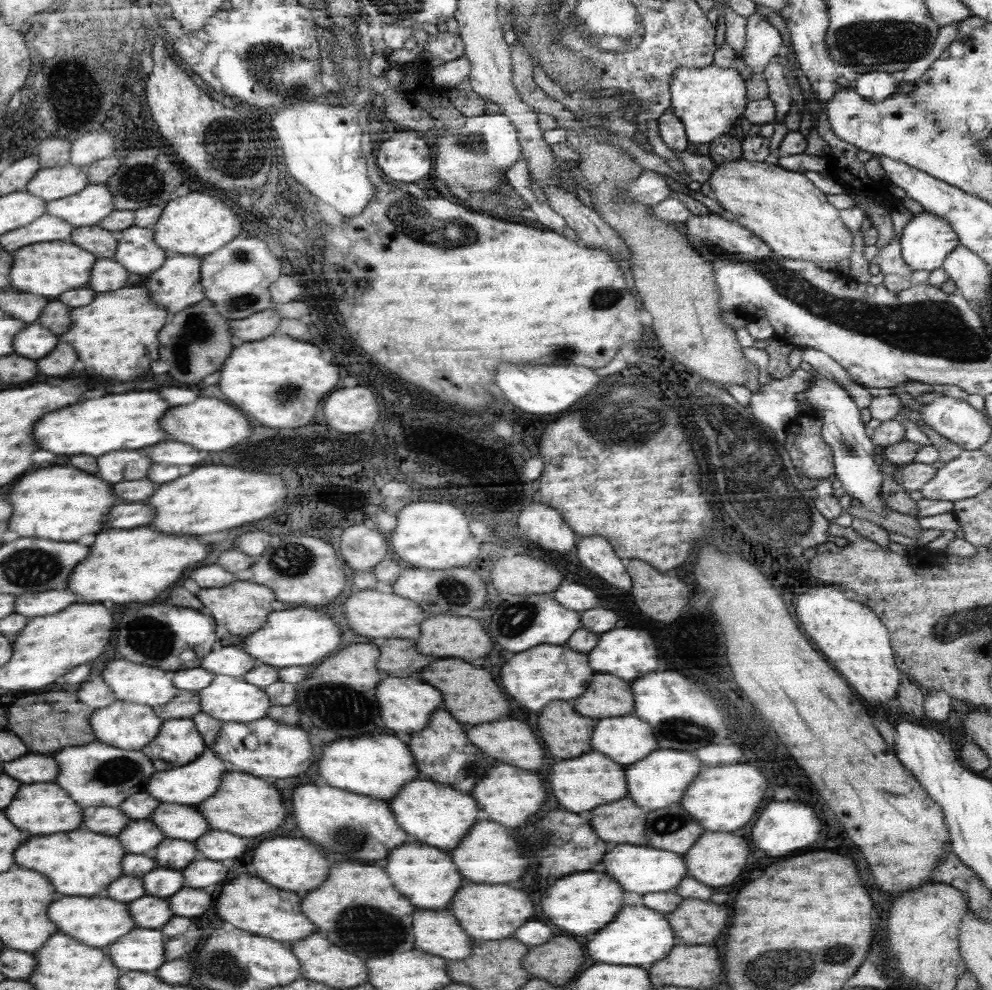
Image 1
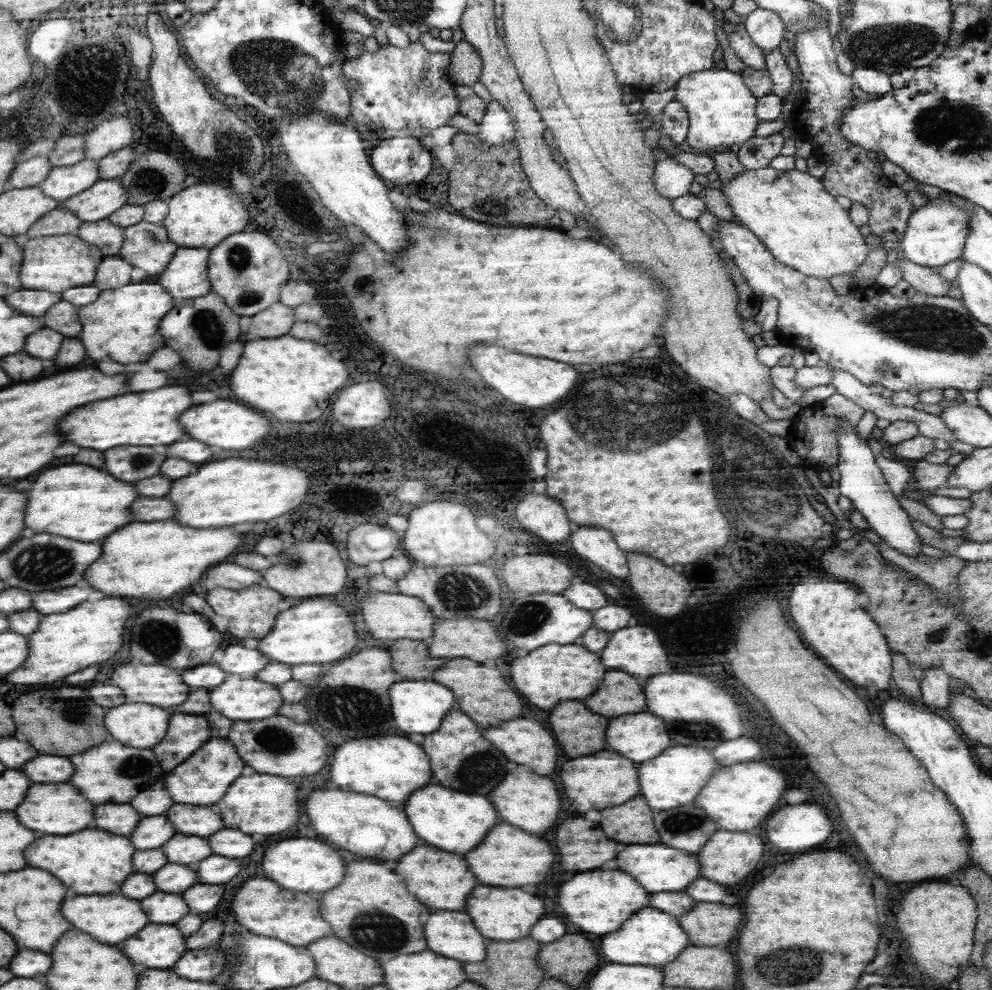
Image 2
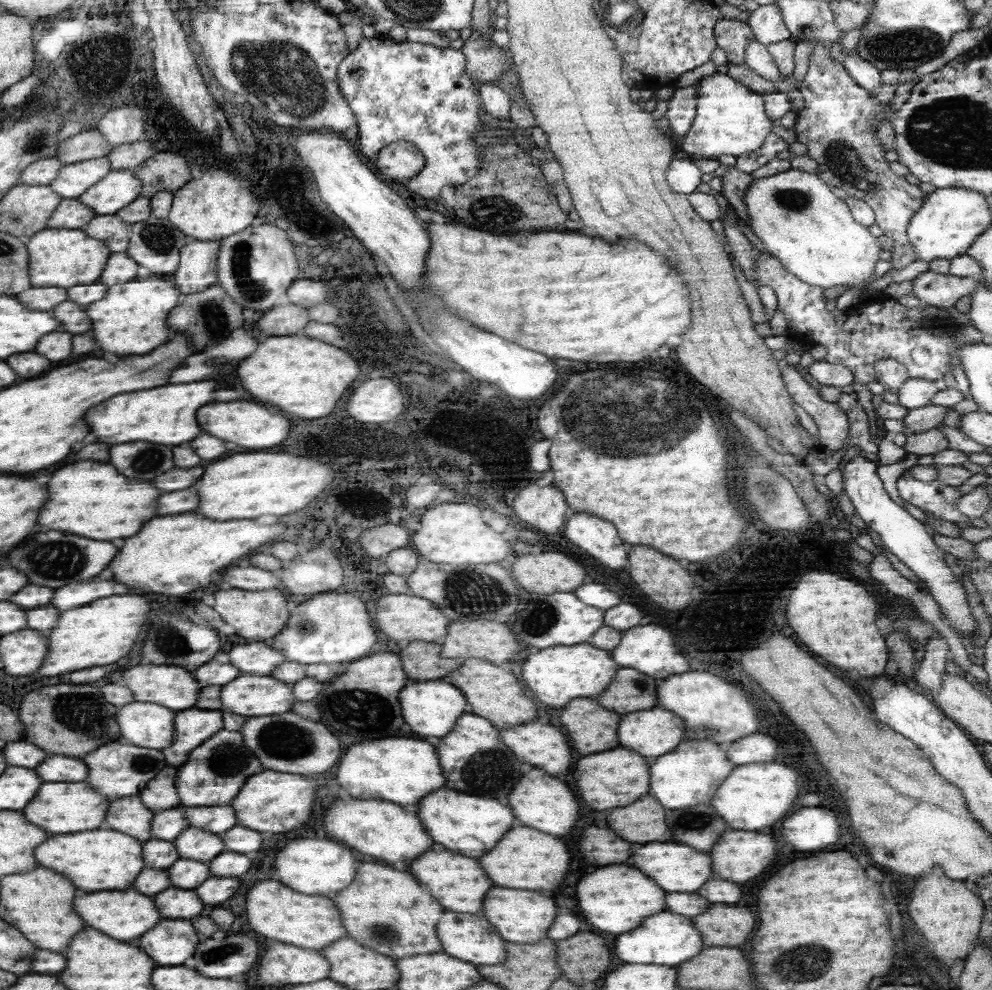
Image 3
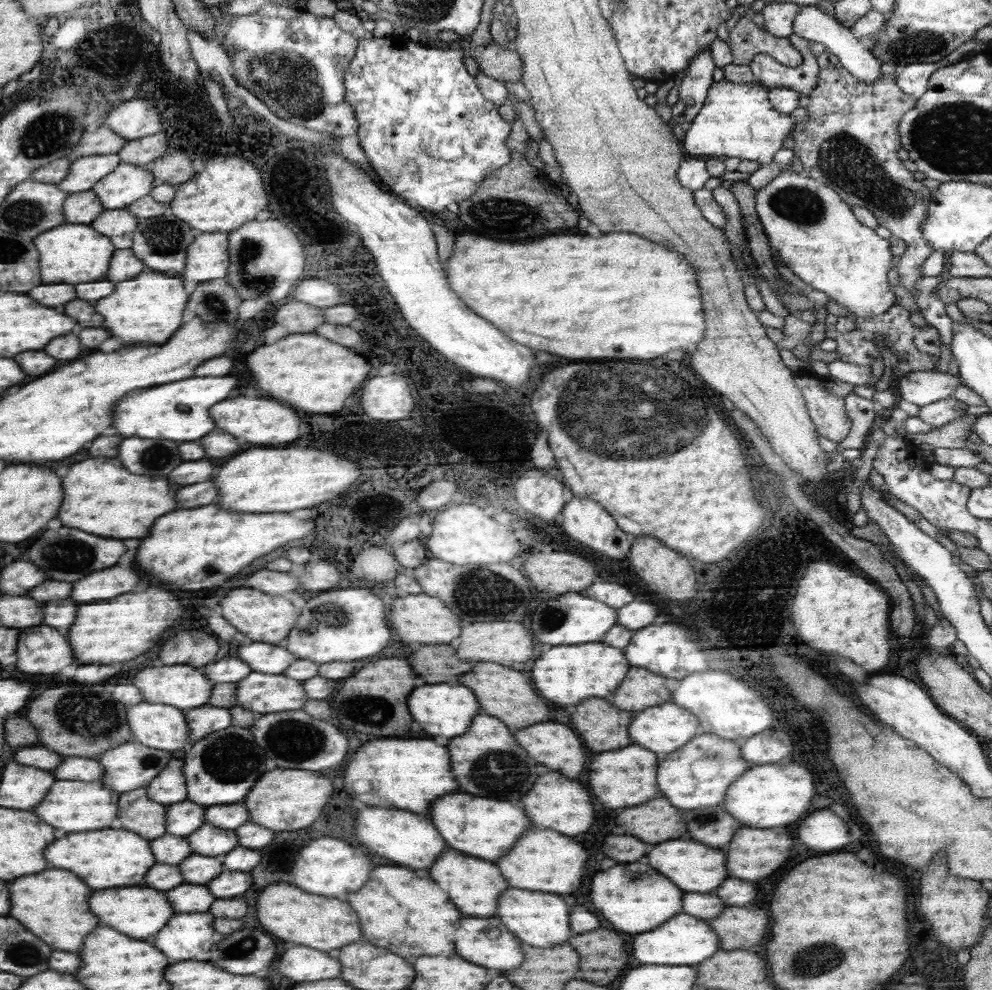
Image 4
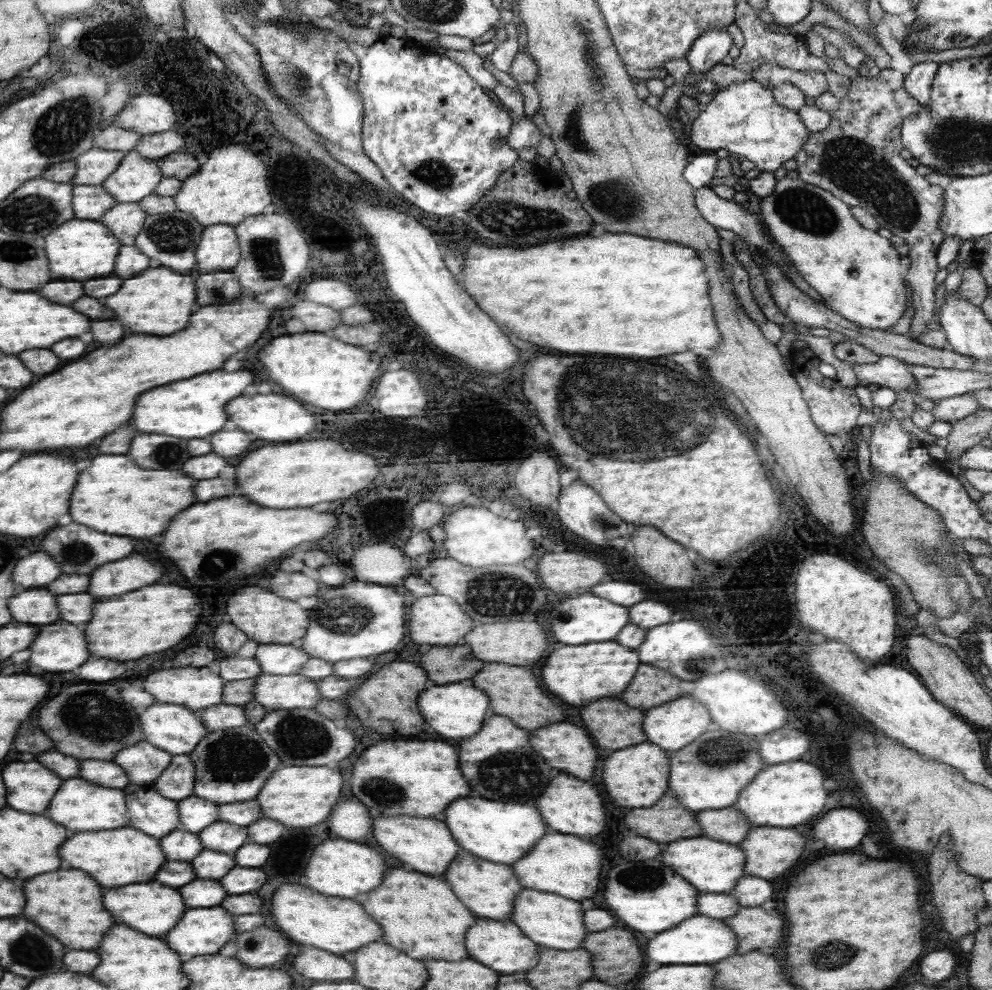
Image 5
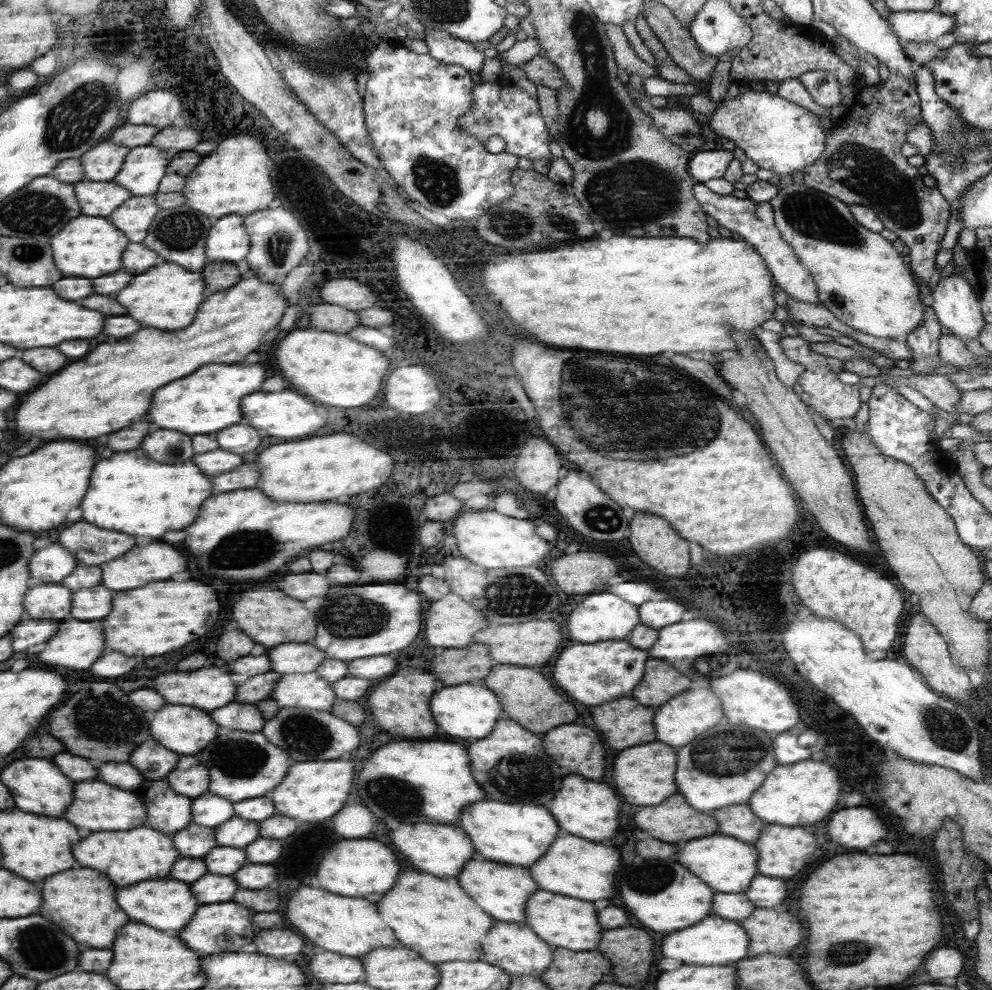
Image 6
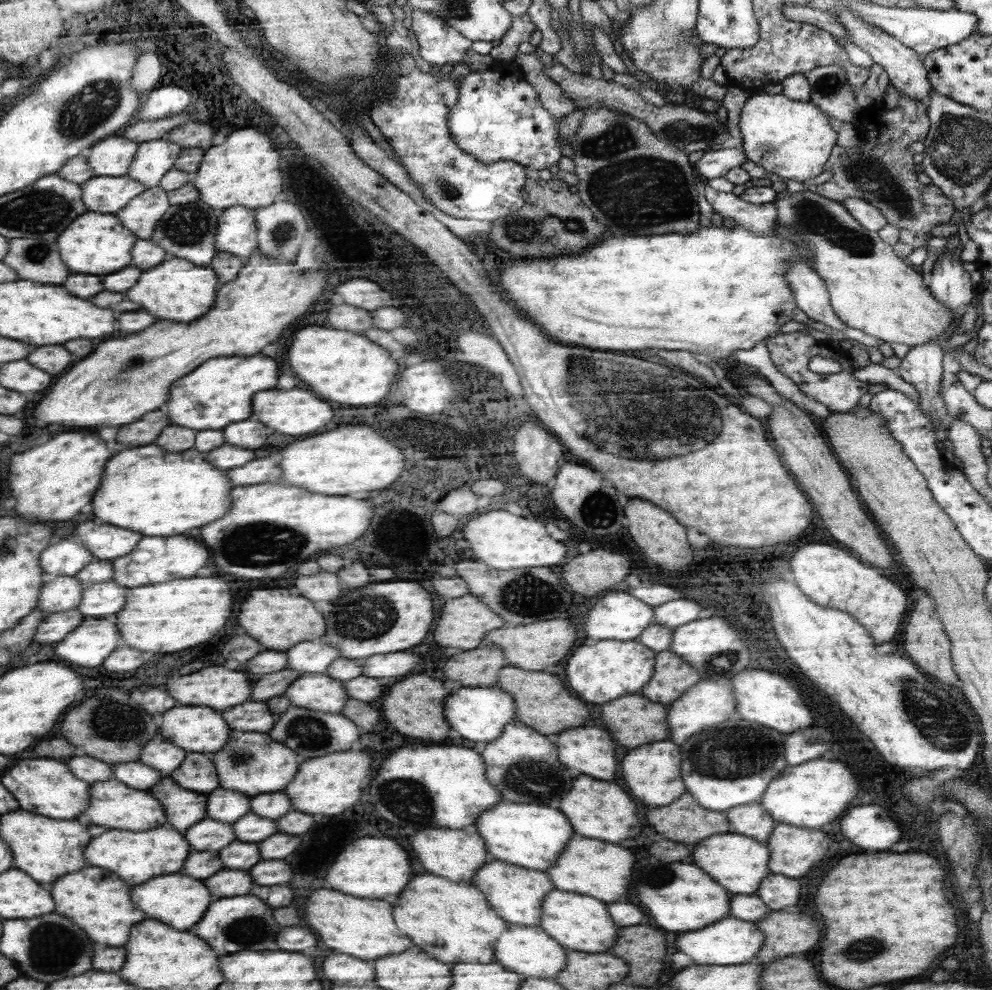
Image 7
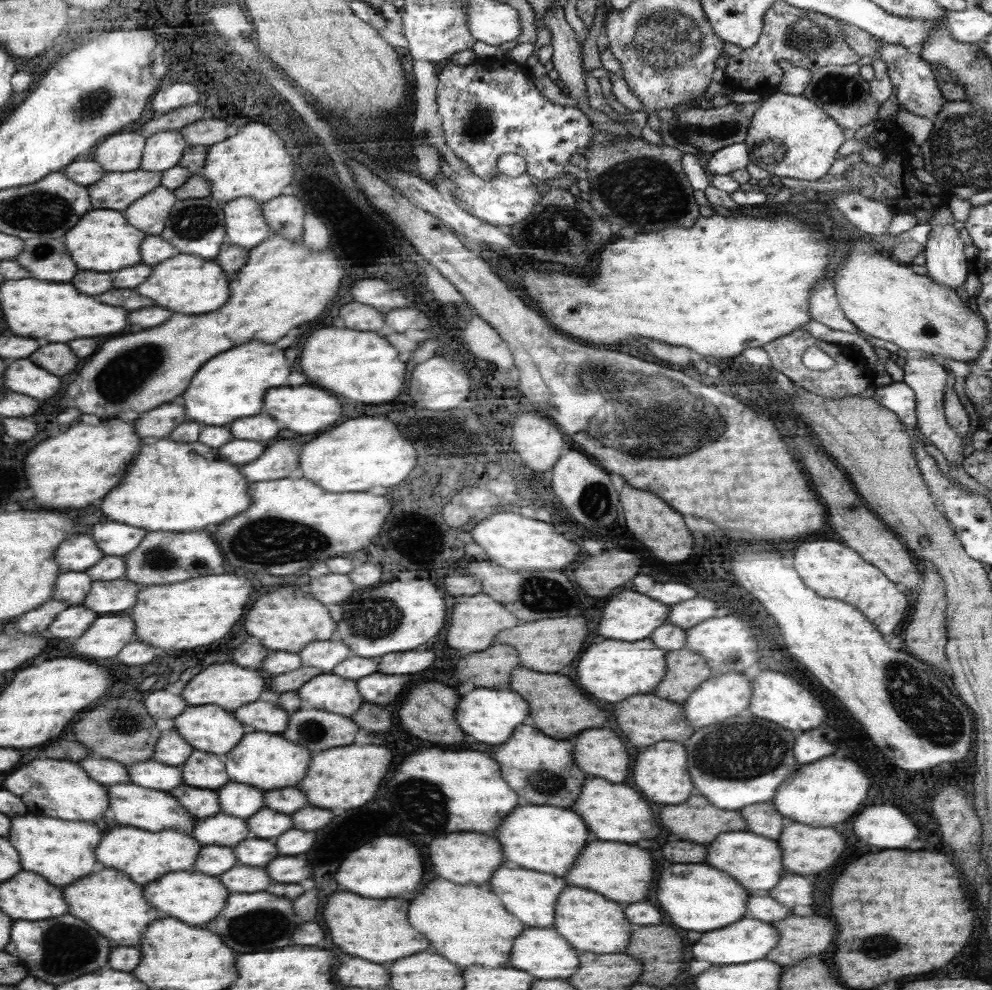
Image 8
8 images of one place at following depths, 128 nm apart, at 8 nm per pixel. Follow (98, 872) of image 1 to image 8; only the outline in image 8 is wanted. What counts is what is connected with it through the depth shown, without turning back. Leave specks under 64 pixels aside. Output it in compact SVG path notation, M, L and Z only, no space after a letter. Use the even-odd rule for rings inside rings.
M120 826L110 830L108 836L104 836L104 844L100 844L100 864L104 864L106 868L128 872L128 876L132 876L136 884L146 884L168 872L194 868L202 850L203 845L195 837L183 832L170 829L148 832L147 829Z

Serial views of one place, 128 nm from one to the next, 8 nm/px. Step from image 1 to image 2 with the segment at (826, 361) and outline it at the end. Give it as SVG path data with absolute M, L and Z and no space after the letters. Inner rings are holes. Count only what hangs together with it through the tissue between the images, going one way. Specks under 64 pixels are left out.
M826 364L828 370L832 370L832 386L836 393L850 398L854 404L858 404L866 412L874 412L877 418L894 421L910 421L918 424L920 435L940 440L958 440L950 432L950 428L944 424L944 420L937 415L932 415L911 406L896 406L890 399L873 392L872 387L860 382L849 372L832 367Z

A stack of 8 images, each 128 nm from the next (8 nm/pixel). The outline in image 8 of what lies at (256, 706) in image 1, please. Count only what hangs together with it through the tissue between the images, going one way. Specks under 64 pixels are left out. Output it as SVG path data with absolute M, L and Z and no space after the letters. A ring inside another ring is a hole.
M334 672L322 673L310 680L300 687L298 696L302 698L304 708L324 709L347 717L356 714L367 702L356 681L346 680Z

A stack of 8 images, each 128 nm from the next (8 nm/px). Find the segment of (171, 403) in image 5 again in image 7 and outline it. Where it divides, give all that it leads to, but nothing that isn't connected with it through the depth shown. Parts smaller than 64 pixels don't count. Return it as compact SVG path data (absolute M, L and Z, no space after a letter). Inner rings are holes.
M230 356L214 358L208 364L196 368L196 372L184 376L176 388L172 388L172 404L168 404L168 420L192 430L222 430L228 424L242 422L252 414L252 394L270 390L276 386L278 364L266 356Z

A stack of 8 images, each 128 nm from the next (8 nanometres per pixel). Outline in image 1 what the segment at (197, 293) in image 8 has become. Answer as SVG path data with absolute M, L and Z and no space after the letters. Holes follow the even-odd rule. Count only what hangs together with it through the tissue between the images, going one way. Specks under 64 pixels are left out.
M134 286L119 288L114 292L108 292L108 294L96 294L92 304L72 310L72 320L76 320L76 324L72 324L72 332L58 336L58 338L76 350L78 360L84 364L84 368L88 372L96 372L96 378L112 380L112 382L140 380L146 374L150 374L150 364L160 358L158 332L164 328L164 324L168 324L170 319L168 310L162 305L155 304L154 301L154 297L152 300L148 300L146 290L134 288Z

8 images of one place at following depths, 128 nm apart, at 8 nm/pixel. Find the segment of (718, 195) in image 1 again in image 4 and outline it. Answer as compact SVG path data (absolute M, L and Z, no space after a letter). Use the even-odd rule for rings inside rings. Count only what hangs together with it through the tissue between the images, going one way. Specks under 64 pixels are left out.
M788 169L782 171L776 178L768 182L768 185L762 187L762 189L755 191L755 209L771 248L773 250L775 249L774 251L780 254L780 258L782 258L786 266L794 272L800 280L803 280L806 284L810 284L810 286L816 290L825 292L828 297L831 297L831 300L838 303L838 305L844 307L846 310L853 312L857 318L872 319L876 315L887 314L888 310L891 310L892 306L894 306L896 296L894 296L894 292L890 290L890 286L888 286L888 278L886 278L886 274L888 274L888 270L890 270L890 260L892 260L888 242L886 242L884 238L880 238L874 230L870 230L867 225L864 225L855 216L851 205L849 205L847 201L844 201L843 197L841 197L835 189L820 183L820 181L814 180L805 173L796 173Z

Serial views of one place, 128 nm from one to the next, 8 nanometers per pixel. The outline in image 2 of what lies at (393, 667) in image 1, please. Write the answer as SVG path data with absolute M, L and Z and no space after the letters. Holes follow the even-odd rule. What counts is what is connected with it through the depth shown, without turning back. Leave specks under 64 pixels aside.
M420 640L392 642L388 652L392 652L392 660L396 660L396 672L410 680L432 680L432 672L446 662L440 658L430 658L426 644ZM396 644L400 644L400 650L394 650Z

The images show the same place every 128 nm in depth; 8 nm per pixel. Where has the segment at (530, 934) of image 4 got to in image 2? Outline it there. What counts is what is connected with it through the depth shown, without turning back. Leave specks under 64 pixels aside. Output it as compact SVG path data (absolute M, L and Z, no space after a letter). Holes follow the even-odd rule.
M480 884L480 888L472 892L472 906L468 906L466 912L472 916L472 920L476 920L476 924L480 924L480 932L484 932L486 938L510 942L528 936L530 928L544 916L544 902L520 888L496 888Z

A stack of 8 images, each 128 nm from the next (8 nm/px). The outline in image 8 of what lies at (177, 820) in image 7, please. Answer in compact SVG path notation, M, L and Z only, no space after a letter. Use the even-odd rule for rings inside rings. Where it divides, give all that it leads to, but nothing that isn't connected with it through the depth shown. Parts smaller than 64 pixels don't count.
M184 783L172 790L171 794L176 796L176 800L180 800L180 804L198 821L218 815L223 810L217 790L197 788Z

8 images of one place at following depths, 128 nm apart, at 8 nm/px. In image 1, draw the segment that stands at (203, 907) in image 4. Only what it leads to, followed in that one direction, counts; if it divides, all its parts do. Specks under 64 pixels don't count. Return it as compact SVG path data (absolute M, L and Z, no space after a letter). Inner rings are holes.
M145 894L140 900L132 902L132 916L136 916L134 922L142 928L160 929L172 917L174 912L170 910L170 902L166 898Z

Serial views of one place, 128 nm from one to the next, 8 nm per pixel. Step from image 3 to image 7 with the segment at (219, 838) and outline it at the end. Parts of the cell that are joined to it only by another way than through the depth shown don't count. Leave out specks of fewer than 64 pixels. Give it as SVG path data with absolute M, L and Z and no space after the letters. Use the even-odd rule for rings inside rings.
M250 811L232 823L232 830L238 840L259 843L279 832L279 822Z

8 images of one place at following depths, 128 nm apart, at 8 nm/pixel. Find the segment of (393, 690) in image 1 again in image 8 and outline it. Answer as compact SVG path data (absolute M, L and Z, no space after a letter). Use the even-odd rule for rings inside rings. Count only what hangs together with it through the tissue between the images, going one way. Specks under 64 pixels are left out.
M474 688L460 700L460 728L474 736L478 742L501 745L512 738L516 727L524 724L531 710L522 696L513 690L490 690L490 688Z

